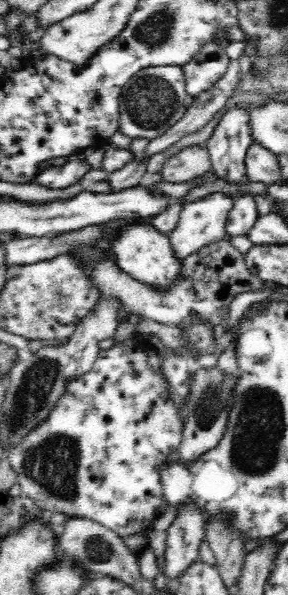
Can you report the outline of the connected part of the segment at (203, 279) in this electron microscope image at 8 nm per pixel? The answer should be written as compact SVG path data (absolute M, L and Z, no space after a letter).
M225 239L203 246L199 252L191 254L187 260L184 260L179 276L173 280L169 288L145 284L123 272L115 260L109 257L105 250L101 250L97 243L78 244L75 249L61 256L76 260L79 267L83 269L85 277L89 277L91 285L97 289L96 305L109 299L115 301L117 314L121 319L149 318L155 322L181 328L191 322L191 316L194 314L196 318L208 318L213 325L223 325L228 318L228 307L235 295L263 291L266 288L265 281L251 275L244 255L236 251Z

